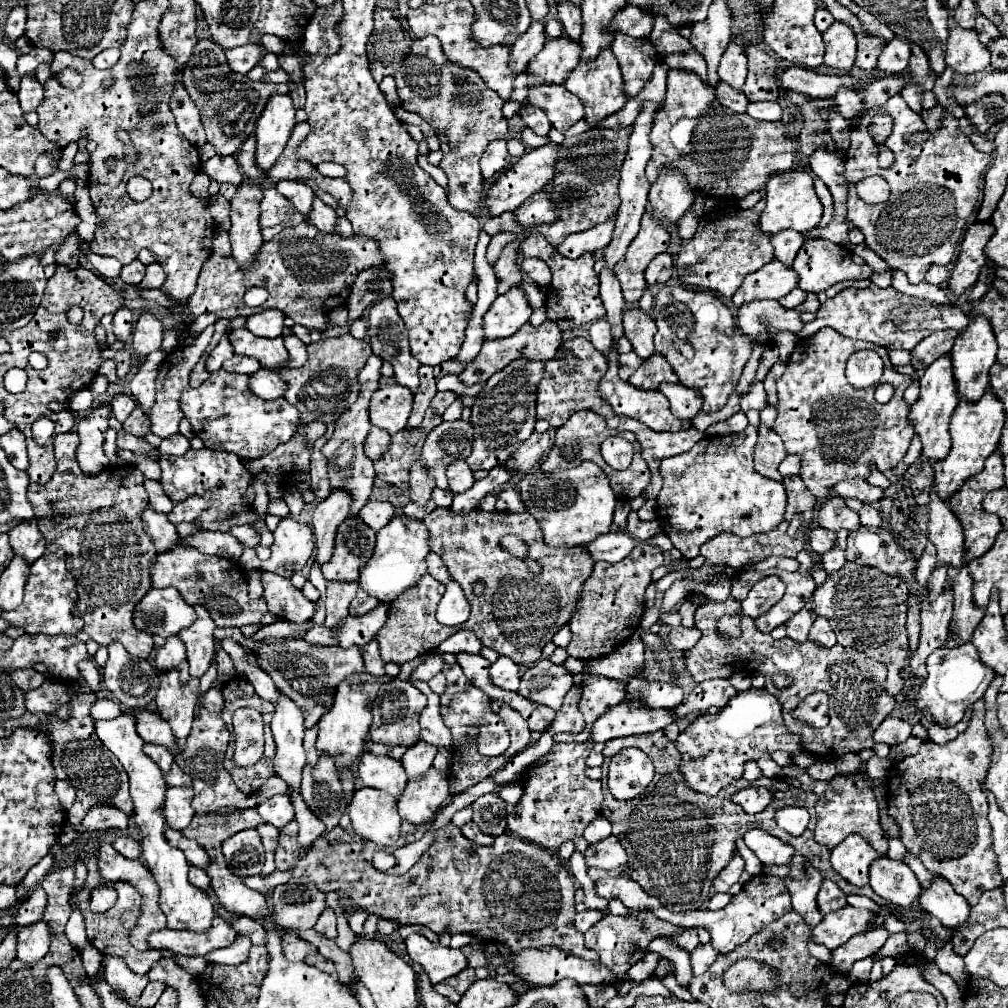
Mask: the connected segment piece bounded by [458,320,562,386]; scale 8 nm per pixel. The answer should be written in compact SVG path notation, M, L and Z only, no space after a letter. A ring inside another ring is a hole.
M546 320L546 322L544 322L542 326L538 326L538 328L534 328L532 324L524 324L516 334L512 334L512 336L508 336L508 338L486 340L486 342L482 344L482 350L478 352L478 356L476 356L472 362L466 364L466 370L464 370L458 378L460 378L460 382L466 384L466 386L486 384L486 380L488 380L492 374L500 372L504 366L508 366L510 362L514 362L514 360L518 360L518 358L542 360L542 362L552 360L552 358L556 356L556 350L558 350L560 344L562 344L562 332L560 332L560 328L558 328L554 322Z

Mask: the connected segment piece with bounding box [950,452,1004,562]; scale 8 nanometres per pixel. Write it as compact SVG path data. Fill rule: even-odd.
M994 452L994 454L986 460L986 468L984 468L980 474L976 474L974 478L968 478L968 482L964 482L962 490L956 492L956 494L952 496L952 500L950 500L950 508L952 508L954 516L960 520L962 528L964 528L964 560L966 560L966 562L984 556L984 554L992 548L996 534L1002 530L1000 518L994 516L994 514L988 514L988 512L982 508L984 496L986 496L990 490L1000 490L1002 486L1004 486L1002 456L1000 456L998 452Z

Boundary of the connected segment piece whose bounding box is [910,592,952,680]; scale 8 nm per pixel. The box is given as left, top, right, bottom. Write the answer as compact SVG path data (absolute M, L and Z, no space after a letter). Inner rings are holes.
M944 592L936 602L928 602L928 596L924 596L920 602L920 644L910 656L910 668L920 680L926 680L926 658L948 640L946 626L952 614L952 598L948 594Z

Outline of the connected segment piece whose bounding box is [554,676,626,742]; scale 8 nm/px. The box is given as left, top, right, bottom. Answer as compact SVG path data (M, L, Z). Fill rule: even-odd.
M588 676L582 684L582 698L580 698L580 712L584 714L586 728L582 734L558 733L554 734L554 742L584 742L590 738L592 724L612 706L620 704L626 698L626 684L604 678L604 676Z

